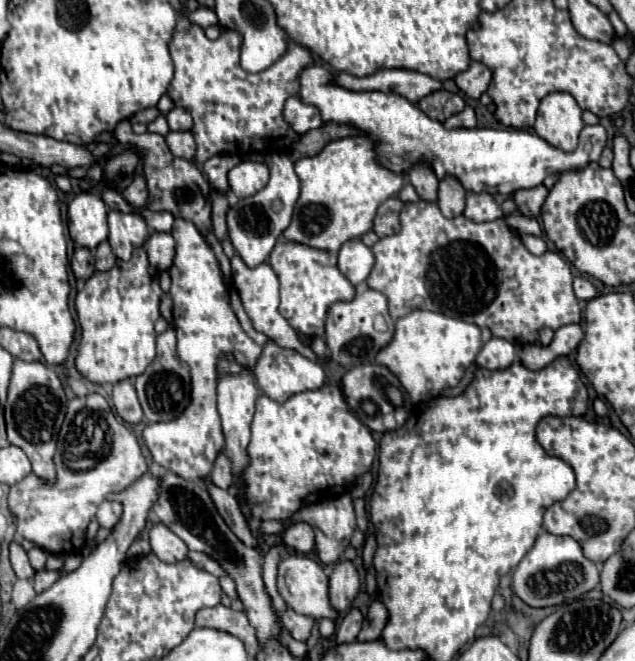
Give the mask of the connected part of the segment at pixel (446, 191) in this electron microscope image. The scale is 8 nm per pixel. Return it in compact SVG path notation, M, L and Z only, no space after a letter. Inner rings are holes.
M445 176L439 182L437 206L445 218L461 216L465 210L465 198L467 198L467 192L463 190L463 186L453 176Z

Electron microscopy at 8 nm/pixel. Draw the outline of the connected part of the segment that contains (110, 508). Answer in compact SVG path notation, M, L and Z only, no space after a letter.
M105 500L97 510L97 520L103 528L113 528L123 516L123 504L117 500Z

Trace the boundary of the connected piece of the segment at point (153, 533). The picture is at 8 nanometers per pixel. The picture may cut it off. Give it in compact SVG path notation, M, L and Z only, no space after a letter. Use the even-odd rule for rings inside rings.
M155 524L149 530L149 544L153 554L163 562L179 562L187 556L185 542L169 528L165 528L165 524Z

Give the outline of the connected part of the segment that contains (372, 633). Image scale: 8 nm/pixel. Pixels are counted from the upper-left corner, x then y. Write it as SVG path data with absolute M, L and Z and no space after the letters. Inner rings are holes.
M375 600L369 606L369 614L367 614L365 622L363 622L363 630L359 634L359 640L365 642L365 640L377 640L377 638L381 638L381 632L387 626L387 622L389 622L387 608L379 600Z

